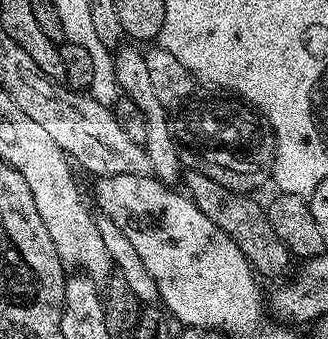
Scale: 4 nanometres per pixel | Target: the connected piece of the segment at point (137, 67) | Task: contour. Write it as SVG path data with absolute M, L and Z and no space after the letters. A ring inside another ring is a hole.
M125 44L113 54L115 76L117 82L121 85L121 94L126 98L135 100L135 104L139 104L139 112L143 112L143 116L147 120L147 140L144 148L149 157L149 169L152 177L156 178L158 182L163 182L166 186L173 188L182 181L183 167L177 145L171 136L171 128L169 127L171 118L167 113L167 108L163 104L159 104L159 100L155 97L155 91L147 73L145 54L136 49L140 50L136 45Z

